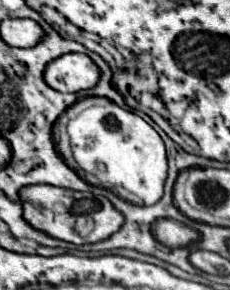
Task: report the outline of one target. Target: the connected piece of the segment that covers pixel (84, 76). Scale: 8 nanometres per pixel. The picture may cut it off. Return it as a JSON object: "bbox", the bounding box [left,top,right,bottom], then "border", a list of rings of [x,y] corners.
{"bbox":[44,54,100,92],"border":[[[64,54],[48,64],[44,80],[58,92],[90,90],[100,80],[100,68],[86,54]]]}

